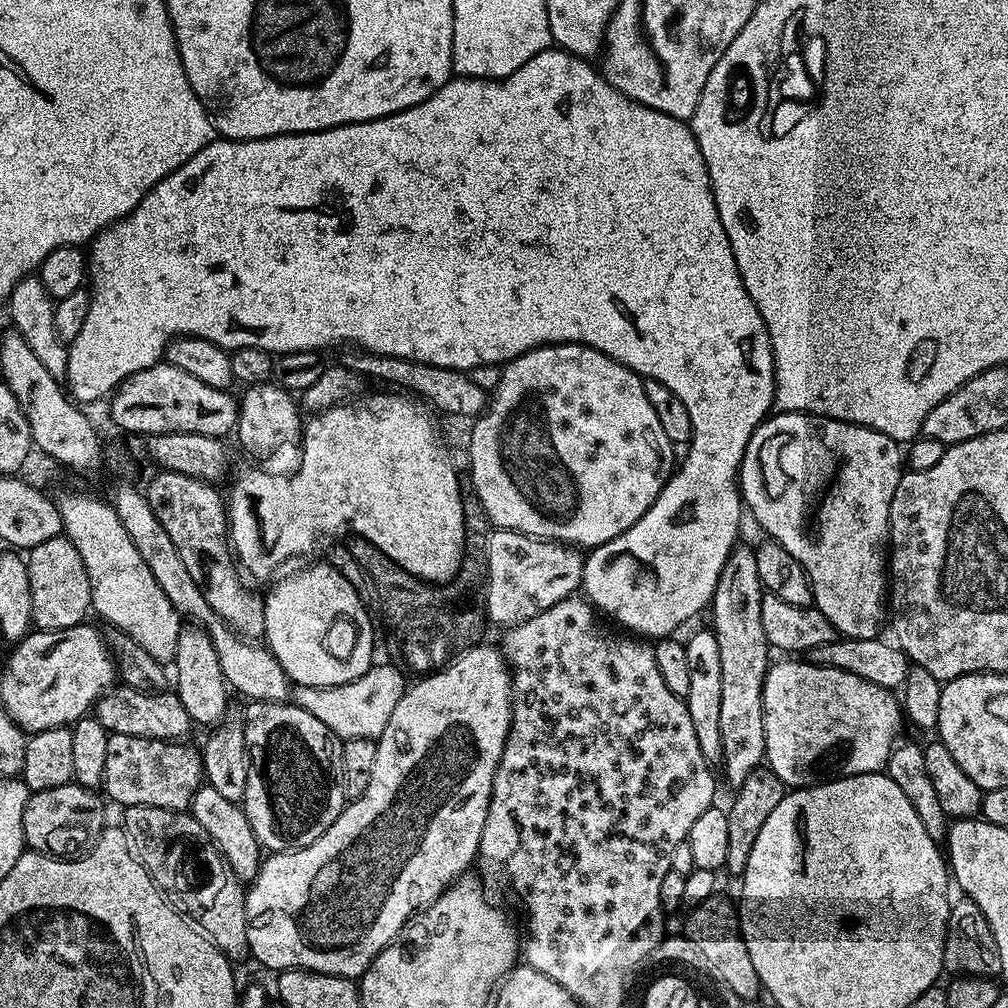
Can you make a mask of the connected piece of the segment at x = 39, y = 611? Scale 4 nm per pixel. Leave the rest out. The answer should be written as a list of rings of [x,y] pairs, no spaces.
[[[63,535],[55,536],[50,542],[42,542],[27,553],[30,598],[32,599],[32,623],[46,632],[62,632],[85,623],[84,615],[92,608],[92,591],[82,566],[78,550],[71,540]]]

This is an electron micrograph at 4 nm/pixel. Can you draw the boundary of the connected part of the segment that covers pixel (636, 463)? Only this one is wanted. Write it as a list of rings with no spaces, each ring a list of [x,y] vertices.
[[[582,344],[534,348],[515,360],[507,361],[498,386],[491,393],[490,403],[479,420],[492,424],[492,428],[500,428],[496,420],[504,420],[504,428],[512,432],[508,440],[520,440],[520,432],[524,432],[528,440],[532,440],[532,436],[552,440],[552,448],[548,448],[548,452],[560,452],[560,456],[564,456],[564,468],[556,468],[556,480],[586,480],[586,484],[590,484],[586,486],[586,518],[574,518],[570,526],[562,526],[553,519],[554,514],[550,514],[550,518],[542,514],[540,518],[527,504],[524,508],[520,508],[520,504],[512,504],[512,512],[504,512],[504,516],[495,516],[491,520],[493,525],[504,520],[504,530],[516,524],[516,532],[591,550],[622,535],[634,522],[638,522],[638,518],[642,518],[642,514],[646,514],[648,507],[655,502],[662,487],[662,476],[660,480],[656,473],[660,456],[652,449],[656,443],[661,443],[662,433],[656,411],[643,392],[643,379],[626,365]]]

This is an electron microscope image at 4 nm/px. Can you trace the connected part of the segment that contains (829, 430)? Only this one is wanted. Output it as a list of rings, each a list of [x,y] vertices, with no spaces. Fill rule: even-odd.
[[[777,411],[769,415],[752,433],[744,451],[744,458],[738,469],[738,487],[742,493],[743,503],[752,511],[752,516],[768,531],[767,535],[776,543],[781,544],[794,558],[798,558],[800,565],[806,570],[808,581],[812,583],[812,598],[815,607],[837,630],[841,637],[854,640],[871,640],[877,635],[876,627],[880,624],[880,607],[884,604],[884,572],[886,576],[886,545],[888,539],[888,515],[890,502],[894,498],[894,490],[898,486],[902,475],[902,448],[891,436],[876,432],[872,428],[863,428],[861,424],[848,424],[845,420],[829,420],[827,416],[813,416],[806,412]],[[838,466],[838,474],[846,478],[860,478],[860,480],[826,480],[826,474]]]

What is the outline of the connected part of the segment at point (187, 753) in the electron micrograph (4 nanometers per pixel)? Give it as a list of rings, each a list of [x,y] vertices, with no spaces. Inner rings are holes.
[[[111,733],[106,744],[106,766],[104,767],[104,783],[102,785],[103,791],[108,791],[108,796],[114,803],[120,804],[124,808],[130,806],[150,806],[151,808],[165,808],[171,812],[185,811],[191,805],[194,794],[200,787],[202,781],[205,779],[204,762],[199,751],[191,752],[188,748],[183,748],[180,742],[169,742],[167,740],[151,740],[150,738],[142,738],[141,736],[131,736],[130,734]]]

